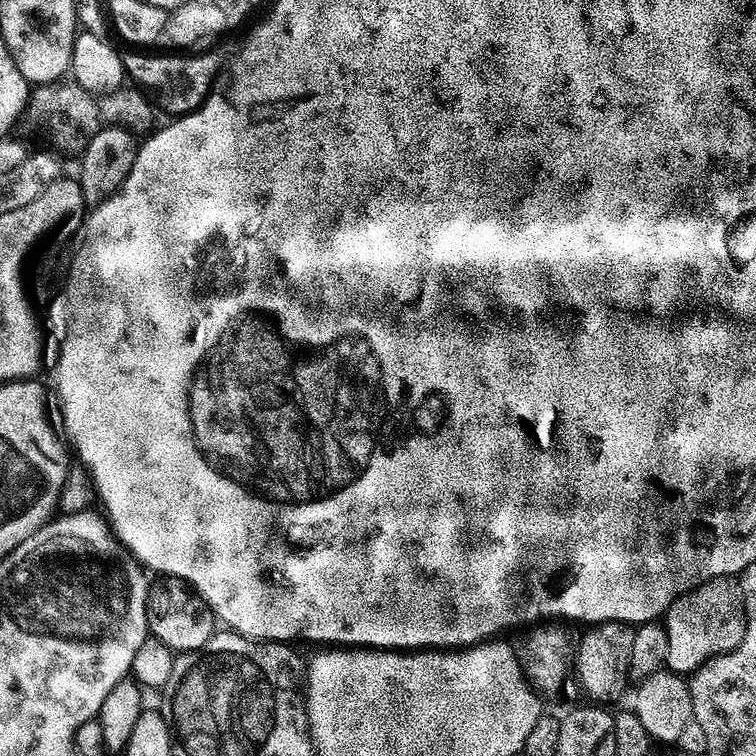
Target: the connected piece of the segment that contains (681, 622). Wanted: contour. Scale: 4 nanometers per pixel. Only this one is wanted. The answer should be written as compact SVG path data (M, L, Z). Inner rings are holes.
M713 576L706 583L682 594L662 617L666 638L670 638L670 646L666 649L667 671L691 674L715 656L733 652L746 634L747 621L744 613L744 591L740 588L740 580L736 576Z

